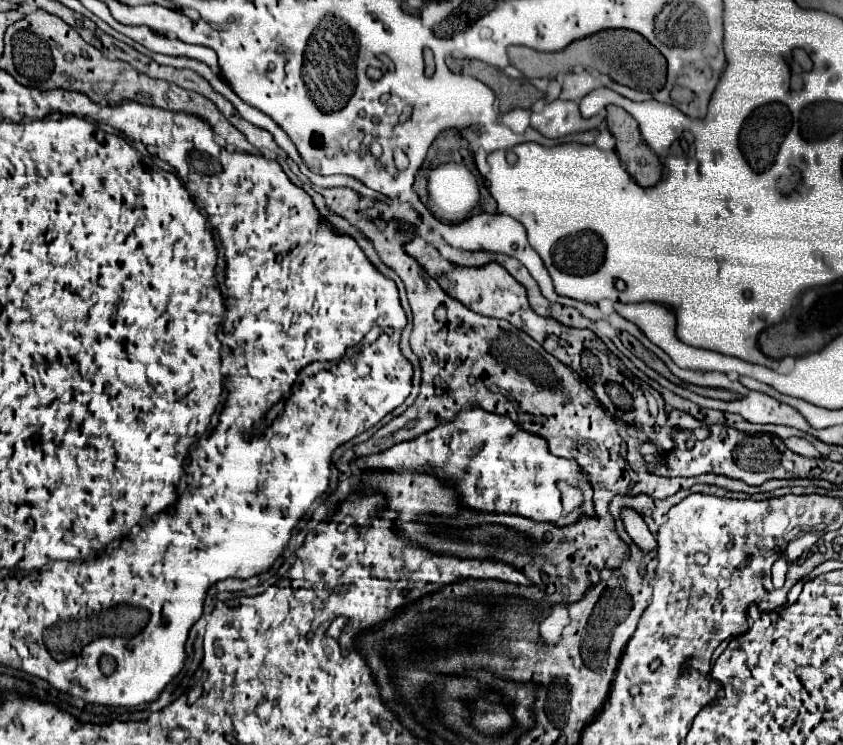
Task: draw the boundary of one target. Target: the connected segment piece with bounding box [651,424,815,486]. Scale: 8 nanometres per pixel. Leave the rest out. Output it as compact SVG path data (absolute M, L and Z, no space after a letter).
M715 424L709 426L709 436L705 440L695 440L695 446L691 450L681 452L679 462L683 464L677 464L679 468L659 464L659 468L653 468L651 472L659 476L695 476L713 472L735 480L743 480L749 486L761 486L763 482L771 480L771 476L811 478L811 472L815 472L815 458L805 458L791 452L777 436L771 436L767 440L763 436L765 434L745 434L725 424Z

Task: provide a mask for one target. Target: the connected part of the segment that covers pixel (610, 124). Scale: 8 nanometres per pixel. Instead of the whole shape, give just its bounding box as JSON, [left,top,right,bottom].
[607,106,663,188]

